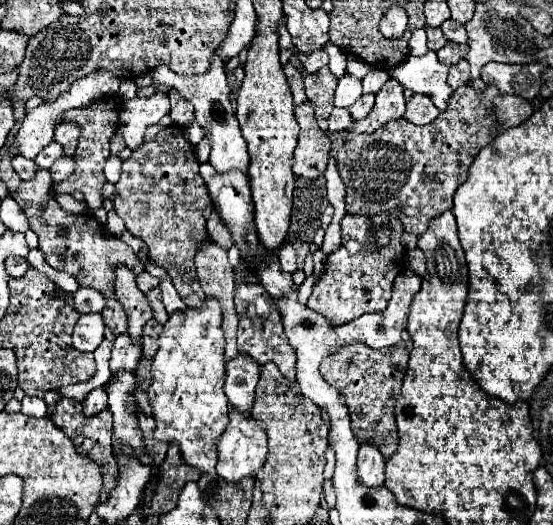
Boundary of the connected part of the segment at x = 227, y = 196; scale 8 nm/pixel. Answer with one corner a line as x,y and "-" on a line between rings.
204,162
200,166
200,176
206,180
212,202
222,218
222,222
230,228
232,238
236,242
236,246
240,248
240,256
242,260
250,260
250,258
260,258
266,252
258,246
258,238
256,238
256,228
254,228
254,202
250,196
250,184
248,184
248,176
242,170
230,170
230,172
218,172
210,162

